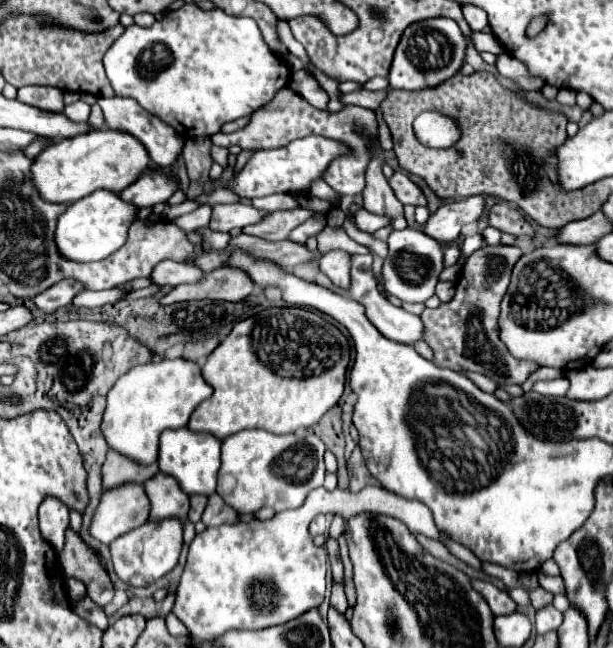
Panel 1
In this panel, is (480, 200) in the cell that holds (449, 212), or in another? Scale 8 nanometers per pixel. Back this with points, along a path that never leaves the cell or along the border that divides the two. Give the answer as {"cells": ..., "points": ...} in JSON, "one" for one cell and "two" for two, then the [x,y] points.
{"cells":"one","points":[[454,214]]}

